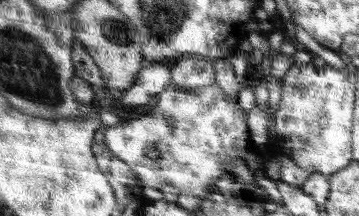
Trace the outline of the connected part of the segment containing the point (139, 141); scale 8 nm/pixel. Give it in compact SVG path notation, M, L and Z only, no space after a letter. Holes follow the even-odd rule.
M170 81L169 86L157 96L157 103L150 113L138 119L123 120L104 130L106 143L118 157L134 168L146 186L163 190L169 184L178 188L182 194L206 198L217 191L217 181L223 175L230 174L233 159L242 159L246 162L245 157L249 149L260 151L256 145L252 145L248 121L238 100L228 99L224 94L223 89L216 83L186 90ZM150 147L158 151L158 159L153 160L146 156L146 151Z

